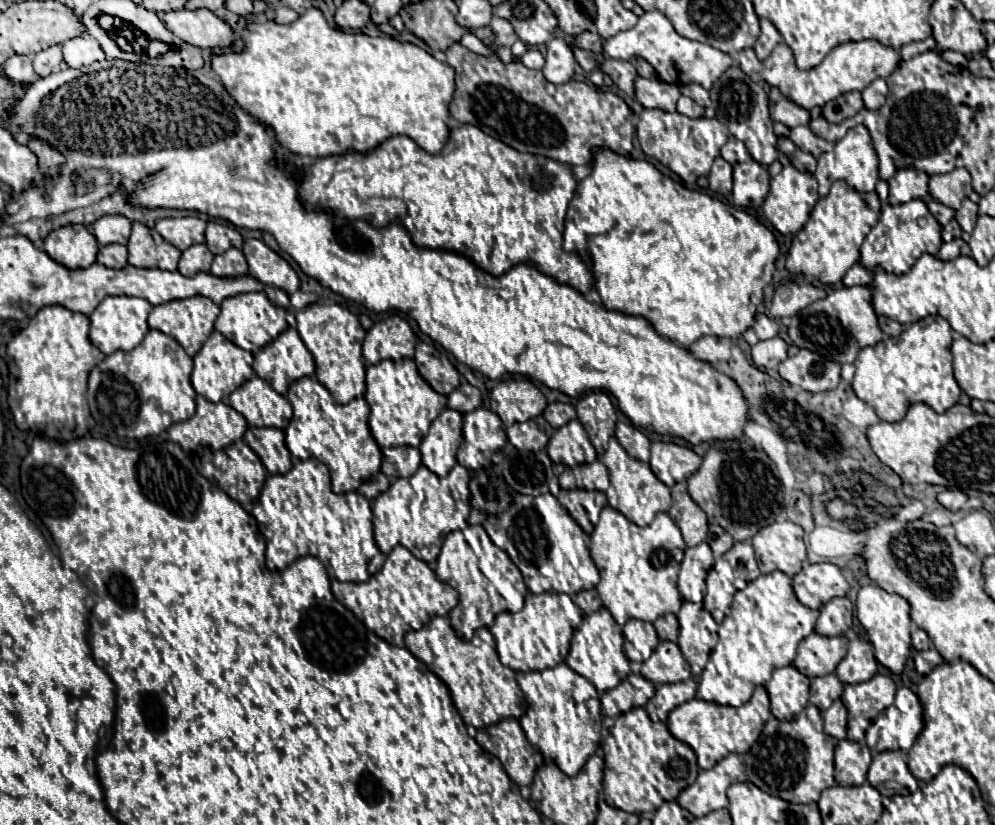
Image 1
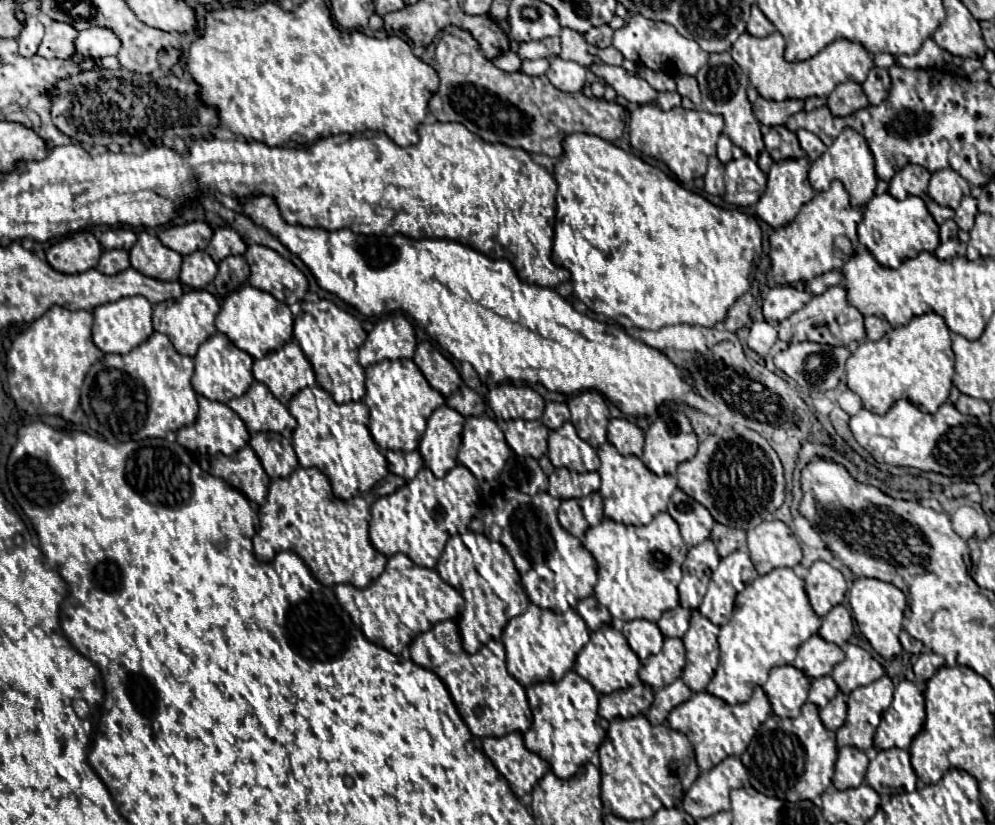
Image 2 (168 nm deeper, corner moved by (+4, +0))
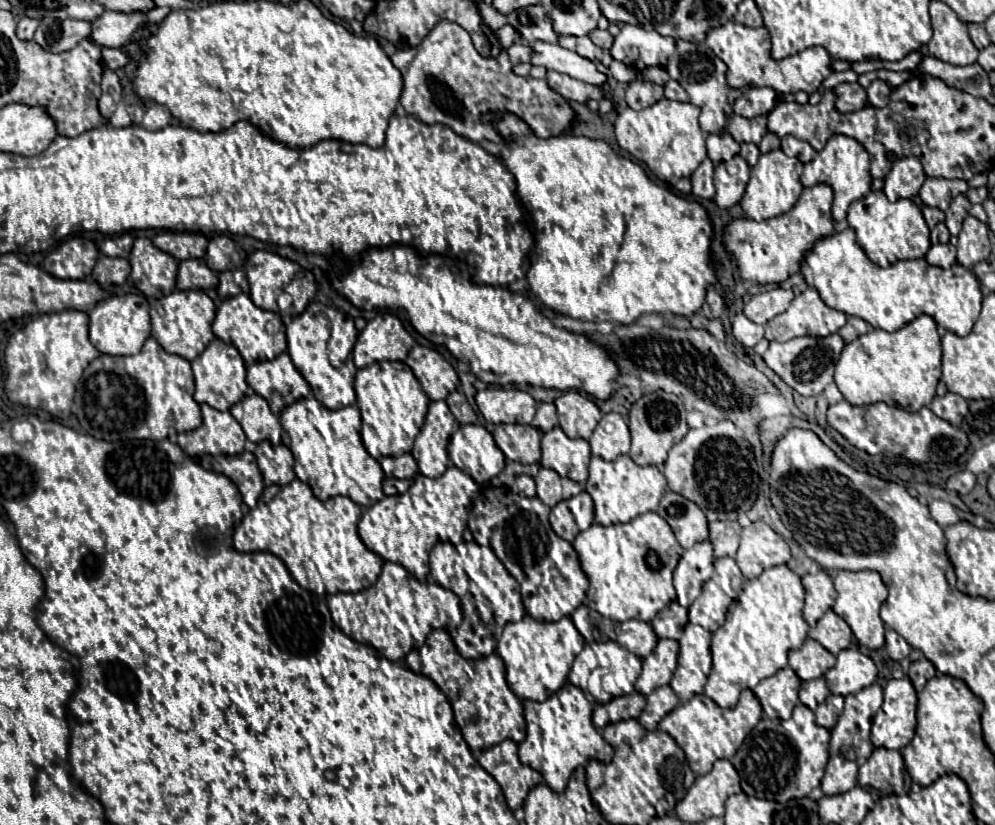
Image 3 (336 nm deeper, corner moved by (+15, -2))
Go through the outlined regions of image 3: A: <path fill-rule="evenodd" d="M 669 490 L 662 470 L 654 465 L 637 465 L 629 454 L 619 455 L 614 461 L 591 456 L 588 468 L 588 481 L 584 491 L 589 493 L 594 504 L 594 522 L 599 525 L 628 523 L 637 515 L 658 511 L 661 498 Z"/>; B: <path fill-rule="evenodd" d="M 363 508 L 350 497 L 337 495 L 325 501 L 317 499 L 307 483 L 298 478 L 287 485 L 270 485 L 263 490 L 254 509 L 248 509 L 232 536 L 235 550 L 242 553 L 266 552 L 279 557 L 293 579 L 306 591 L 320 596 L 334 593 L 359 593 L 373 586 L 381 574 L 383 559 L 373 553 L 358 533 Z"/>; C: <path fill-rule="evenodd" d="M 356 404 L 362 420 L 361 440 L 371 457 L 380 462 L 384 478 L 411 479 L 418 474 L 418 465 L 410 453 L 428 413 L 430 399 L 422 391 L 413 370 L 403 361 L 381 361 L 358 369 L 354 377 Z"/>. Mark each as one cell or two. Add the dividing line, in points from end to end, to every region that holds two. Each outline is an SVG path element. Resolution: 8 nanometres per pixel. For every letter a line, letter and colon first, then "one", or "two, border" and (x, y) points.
A: one
B: one
C: two, border (409, 453), (404, 452), (396, 456), (387, 455), (378, 460)

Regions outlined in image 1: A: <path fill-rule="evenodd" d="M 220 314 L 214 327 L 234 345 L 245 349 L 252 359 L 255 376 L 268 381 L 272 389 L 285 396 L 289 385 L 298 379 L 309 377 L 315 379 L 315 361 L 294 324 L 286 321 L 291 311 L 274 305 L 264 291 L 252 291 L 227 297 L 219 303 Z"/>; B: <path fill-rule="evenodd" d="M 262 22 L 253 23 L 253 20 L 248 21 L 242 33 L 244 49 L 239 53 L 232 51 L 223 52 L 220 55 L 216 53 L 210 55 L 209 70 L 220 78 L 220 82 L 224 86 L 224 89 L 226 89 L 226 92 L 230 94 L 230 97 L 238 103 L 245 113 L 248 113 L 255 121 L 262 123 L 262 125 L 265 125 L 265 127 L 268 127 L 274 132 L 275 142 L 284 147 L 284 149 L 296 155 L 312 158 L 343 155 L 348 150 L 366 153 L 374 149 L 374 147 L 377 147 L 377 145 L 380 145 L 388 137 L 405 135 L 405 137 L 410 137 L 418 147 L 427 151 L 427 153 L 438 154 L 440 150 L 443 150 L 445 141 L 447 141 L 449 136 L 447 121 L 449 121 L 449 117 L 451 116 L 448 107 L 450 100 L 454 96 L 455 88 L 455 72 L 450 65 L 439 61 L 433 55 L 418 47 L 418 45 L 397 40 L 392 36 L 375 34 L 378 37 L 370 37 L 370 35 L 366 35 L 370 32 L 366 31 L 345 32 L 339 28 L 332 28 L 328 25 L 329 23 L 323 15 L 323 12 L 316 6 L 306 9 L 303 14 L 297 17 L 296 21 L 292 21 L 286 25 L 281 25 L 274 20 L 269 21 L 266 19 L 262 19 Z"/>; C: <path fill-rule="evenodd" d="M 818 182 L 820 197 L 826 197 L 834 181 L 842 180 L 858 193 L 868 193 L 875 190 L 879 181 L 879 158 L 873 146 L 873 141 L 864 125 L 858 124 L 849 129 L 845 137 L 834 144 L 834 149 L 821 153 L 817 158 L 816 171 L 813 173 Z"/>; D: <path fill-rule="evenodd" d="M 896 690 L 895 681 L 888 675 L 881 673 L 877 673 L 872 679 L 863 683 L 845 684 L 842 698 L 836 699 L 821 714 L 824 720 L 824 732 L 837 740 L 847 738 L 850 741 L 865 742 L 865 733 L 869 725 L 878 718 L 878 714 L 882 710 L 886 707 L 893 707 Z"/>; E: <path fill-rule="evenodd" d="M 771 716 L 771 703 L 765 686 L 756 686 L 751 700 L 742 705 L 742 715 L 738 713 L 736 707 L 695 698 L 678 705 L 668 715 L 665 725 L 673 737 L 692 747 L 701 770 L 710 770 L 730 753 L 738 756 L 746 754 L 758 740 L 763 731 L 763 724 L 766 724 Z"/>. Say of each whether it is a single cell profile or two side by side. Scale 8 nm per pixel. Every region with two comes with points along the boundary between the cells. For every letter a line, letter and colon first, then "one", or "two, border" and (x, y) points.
A: two, border (292, 324), (260, 350), (250, 355)
B: one
C: one
D: two, border (841, 699), (847, 710), (847, 737)
E: one

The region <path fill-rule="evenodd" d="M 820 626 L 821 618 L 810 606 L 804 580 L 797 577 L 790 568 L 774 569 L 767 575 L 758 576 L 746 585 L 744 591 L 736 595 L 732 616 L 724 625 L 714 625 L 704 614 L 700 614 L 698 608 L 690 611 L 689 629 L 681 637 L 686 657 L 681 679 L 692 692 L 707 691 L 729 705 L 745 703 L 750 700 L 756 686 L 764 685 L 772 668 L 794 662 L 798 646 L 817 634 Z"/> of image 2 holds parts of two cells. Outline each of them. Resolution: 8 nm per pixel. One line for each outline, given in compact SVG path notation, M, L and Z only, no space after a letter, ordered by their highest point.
M774 569L767 575L758 576L746 585L744 591L736 595L732 616L727 623L719 626L717 637L720 651L719 662L705 691L729 705L745 703L750 700L756 686L764 685L772 668L791 665L794 662L798 646L817 634L820 626L821 618L810 606L804 580L797 577L792 569Z
M698 608L689 614L689 629L682 638L686 663L681 679L692 692L705 691L719 662L719 626L709 621Z

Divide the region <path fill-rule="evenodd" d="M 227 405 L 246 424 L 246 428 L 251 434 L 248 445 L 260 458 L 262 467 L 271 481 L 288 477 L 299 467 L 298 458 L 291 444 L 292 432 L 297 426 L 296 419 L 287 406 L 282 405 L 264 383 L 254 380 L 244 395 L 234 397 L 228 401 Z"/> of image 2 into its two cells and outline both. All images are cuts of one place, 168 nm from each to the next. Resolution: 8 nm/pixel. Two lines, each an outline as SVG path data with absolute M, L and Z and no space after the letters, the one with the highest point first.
M254 380L244 395L234 397L227 405L244 421L250 434L274 432L291 440L293 429L297 426L287 406L282 405L259 381Z
M253 433L248 440L248 445L260 458L262 467L271 481L288 477L299 467L291 440L285 439L280 433Z

